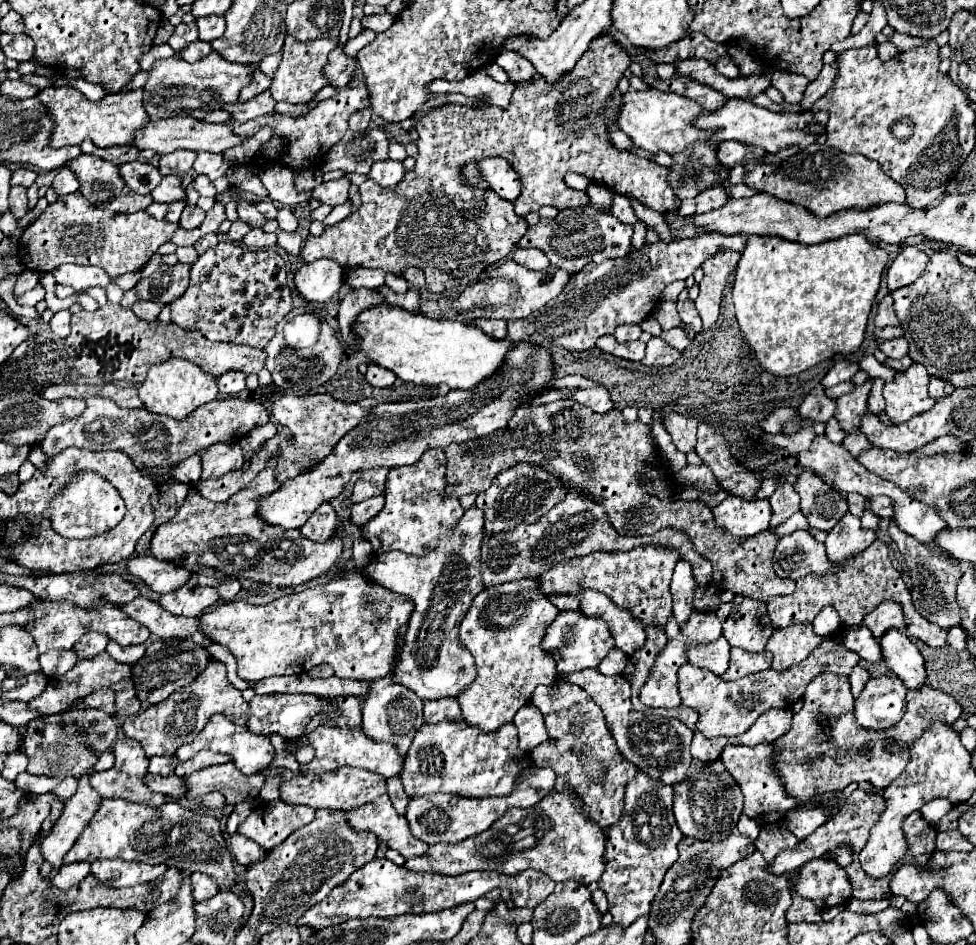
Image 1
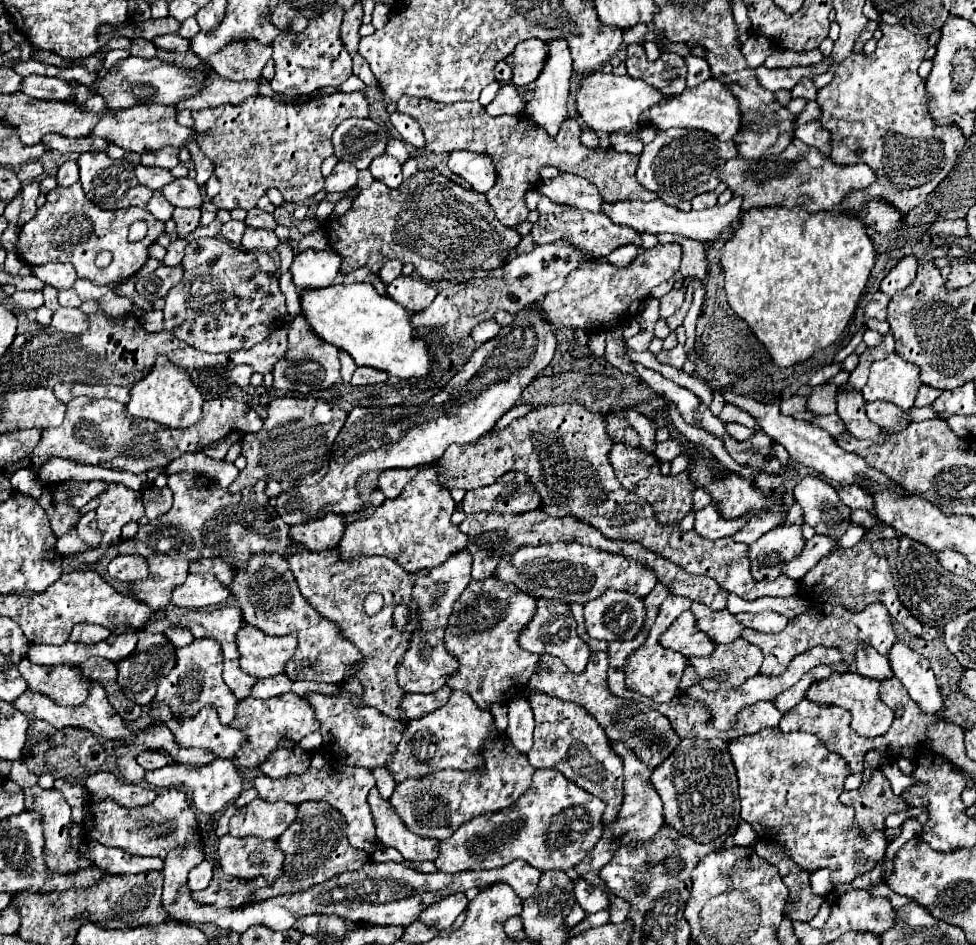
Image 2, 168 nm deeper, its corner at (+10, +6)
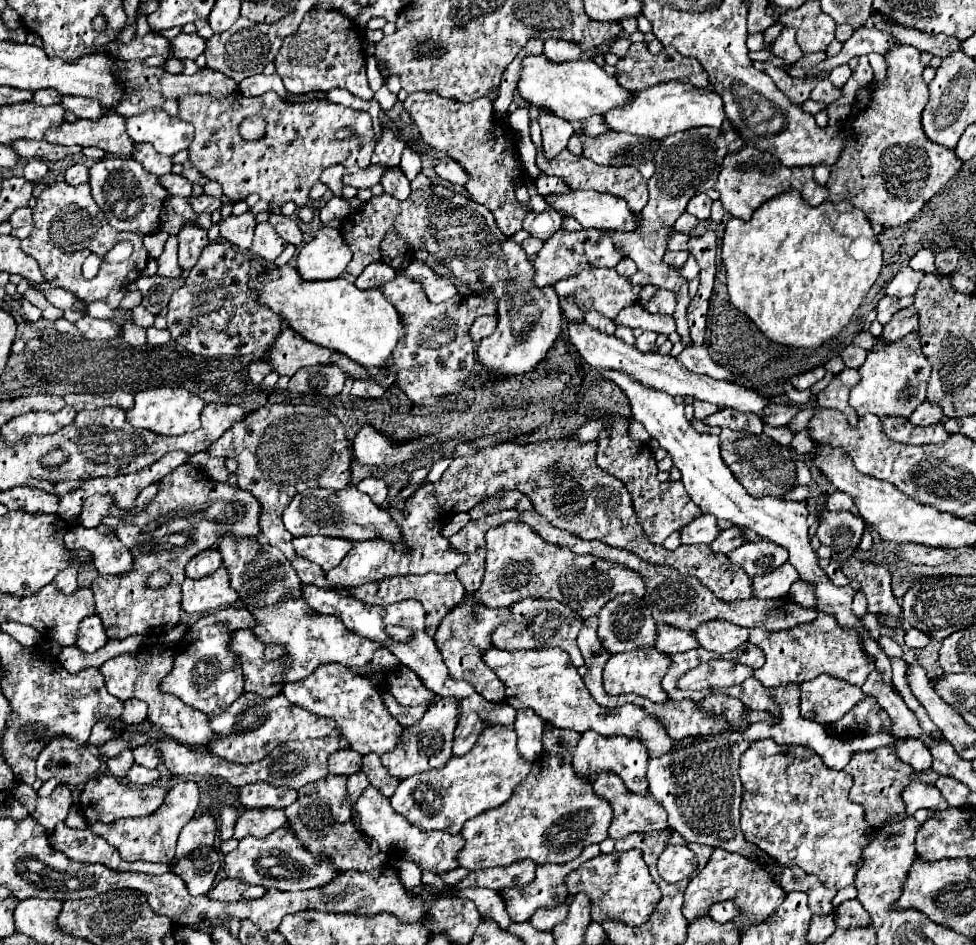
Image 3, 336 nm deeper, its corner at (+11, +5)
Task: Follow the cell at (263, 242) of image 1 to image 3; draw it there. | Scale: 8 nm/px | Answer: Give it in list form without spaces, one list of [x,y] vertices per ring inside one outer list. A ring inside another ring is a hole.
[[[264,222],[256,226],[256,234],[254,234],[254,244],[250,248],[250,252],[266,262],[274,262],[282,250],[288,246],[288,242],[274,230],[272,224]]]

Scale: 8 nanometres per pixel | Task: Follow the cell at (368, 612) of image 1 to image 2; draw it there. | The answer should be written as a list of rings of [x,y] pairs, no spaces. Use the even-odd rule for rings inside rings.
[[[243,621],[237,633],[237,649],[241,655],[239,667],[251,677],[261,679],[283,673],[287,661],[295,655],[297,641],[291,635],[265,635],[261,629]]]

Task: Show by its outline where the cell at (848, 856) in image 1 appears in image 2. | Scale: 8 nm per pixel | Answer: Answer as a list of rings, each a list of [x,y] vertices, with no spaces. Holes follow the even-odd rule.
[[[761,729],[755,735],[743,735],[729,741],[729,753],[737,769],[741,819],[747,821],[757,837],[777,841],[787,847],[793,861],[805,869],[831,869],[831,881],[849,883],[885,855],[887,839],[873,833],[861,839],[853,821],[853,809],[839,801],[843,781],[849,775],[845,761],[831,753],[819,737],[811,733],[781,733],[779,729]],[[863,851],[863,859],[857,853]]]

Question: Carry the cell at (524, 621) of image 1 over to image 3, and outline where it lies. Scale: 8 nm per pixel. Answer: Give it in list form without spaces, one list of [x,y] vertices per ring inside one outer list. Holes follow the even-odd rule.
[[[462,602],[458,604],[454,610],[450,610],[444,620],[440,622],[436,634],[434,634],[434,642],[448,666],[450,678],[458,678],[458,680],[466,680],[474,686],[474,690],[486,698],[488,702],[504,702],[506,698],[506,688],[504,684],[498,680],[498,676],[482,662],[482,652],[488,650],[490,644],[490,634],[496,626],[500,626],[502,622],[506,622],[510,618],[510,610],[508,608],[486,608],[482,604],[474,604],[474,602]]]

